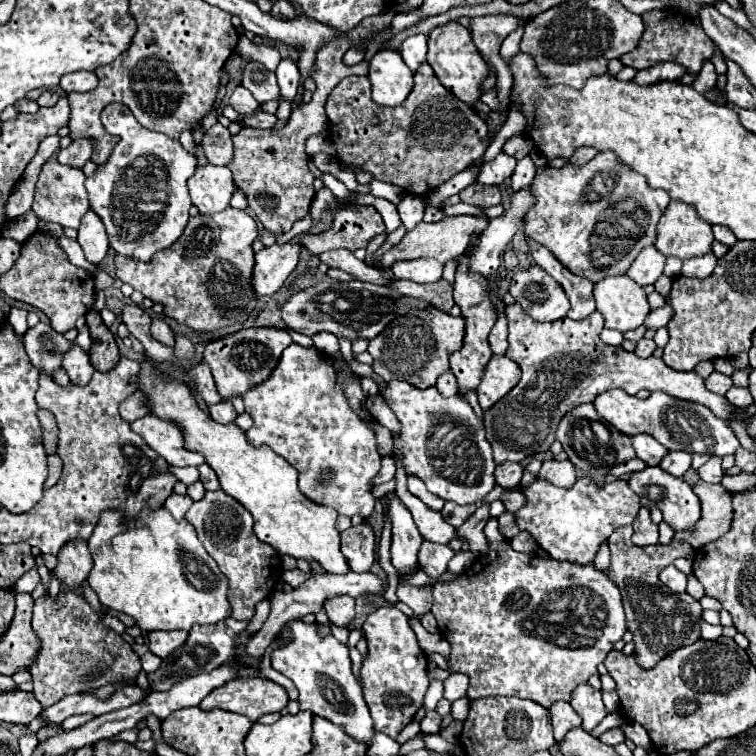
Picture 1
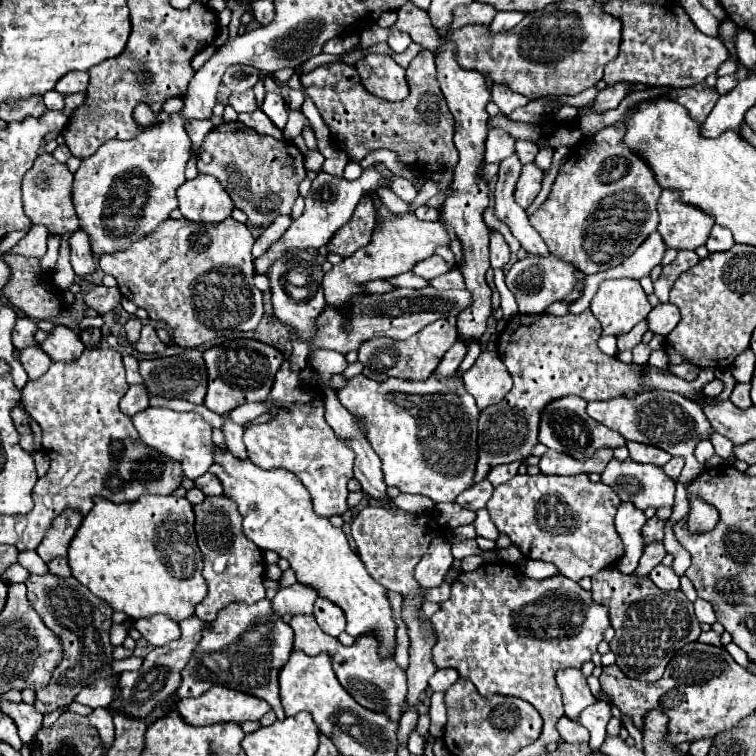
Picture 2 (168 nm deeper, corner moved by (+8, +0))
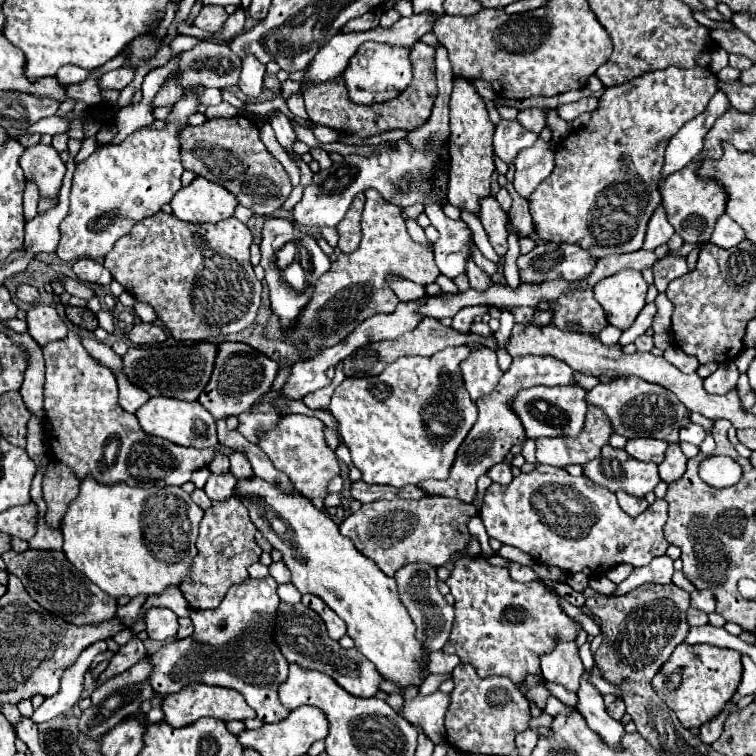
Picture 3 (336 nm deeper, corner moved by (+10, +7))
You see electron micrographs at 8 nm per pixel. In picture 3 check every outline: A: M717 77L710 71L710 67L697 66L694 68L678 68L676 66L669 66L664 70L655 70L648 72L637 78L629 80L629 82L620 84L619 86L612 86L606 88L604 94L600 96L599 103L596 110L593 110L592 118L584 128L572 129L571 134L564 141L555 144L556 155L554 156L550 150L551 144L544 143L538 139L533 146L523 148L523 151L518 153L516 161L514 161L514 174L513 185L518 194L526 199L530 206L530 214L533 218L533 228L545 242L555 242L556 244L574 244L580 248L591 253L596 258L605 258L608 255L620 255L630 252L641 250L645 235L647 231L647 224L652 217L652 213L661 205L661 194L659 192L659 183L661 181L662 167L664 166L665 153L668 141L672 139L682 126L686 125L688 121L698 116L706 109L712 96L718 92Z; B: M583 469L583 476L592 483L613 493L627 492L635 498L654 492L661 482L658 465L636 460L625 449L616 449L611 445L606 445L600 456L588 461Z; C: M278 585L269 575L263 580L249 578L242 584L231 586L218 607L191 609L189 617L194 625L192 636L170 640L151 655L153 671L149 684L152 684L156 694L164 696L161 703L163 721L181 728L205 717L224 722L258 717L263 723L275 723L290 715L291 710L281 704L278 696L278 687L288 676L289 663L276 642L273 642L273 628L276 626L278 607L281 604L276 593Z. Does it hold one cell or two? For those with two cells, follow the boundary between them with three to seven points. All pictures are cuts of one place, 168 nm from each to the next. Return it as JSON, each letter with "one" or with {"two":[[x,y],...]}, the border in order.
{"A":{"two":[[555,156],[553,168],[531,192],[528,198]]},"B":"one","C":{"two":[[164,696],[178,691],[188,683],[220,685],[235,689],[257,716]]}}

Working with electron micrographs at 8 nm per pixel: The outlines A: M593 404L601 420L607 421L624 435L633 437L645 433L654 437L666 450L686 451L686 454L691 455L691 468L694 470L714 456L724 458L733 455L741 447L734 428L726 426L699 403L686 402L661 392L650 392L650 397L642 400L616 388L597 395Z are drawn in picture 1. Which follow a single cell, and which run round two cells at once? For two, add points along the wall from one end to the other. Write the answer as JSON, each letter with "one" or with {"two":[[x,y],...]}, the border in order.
{"A":"one"}

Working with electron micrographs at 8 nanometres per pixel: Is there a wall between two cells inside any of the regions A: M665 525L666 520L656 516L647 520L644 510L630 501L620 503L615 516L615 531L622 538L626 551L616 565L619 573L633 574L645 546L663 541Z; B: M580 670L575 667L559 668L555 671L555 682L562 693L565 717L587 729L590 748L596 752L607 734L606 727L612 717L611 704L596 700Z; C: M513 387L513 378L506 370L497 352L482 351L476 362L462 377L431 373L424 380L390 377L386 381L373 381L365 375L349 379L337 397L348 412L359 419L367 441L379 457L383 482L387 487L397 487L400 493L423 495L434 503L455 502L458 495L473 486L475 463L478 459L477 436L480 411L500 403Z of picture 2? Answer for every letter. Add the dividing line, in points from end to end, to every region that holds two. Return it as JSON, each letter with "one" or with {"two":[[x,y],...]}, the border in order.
{"A":{"two":[[647,520],[639,530],[645,545]]},"B":{"two":[[596,702],[586,706],[573,719]]},"C":{"two":[[462,377],[464,388],[475,400],[479,411]]}}

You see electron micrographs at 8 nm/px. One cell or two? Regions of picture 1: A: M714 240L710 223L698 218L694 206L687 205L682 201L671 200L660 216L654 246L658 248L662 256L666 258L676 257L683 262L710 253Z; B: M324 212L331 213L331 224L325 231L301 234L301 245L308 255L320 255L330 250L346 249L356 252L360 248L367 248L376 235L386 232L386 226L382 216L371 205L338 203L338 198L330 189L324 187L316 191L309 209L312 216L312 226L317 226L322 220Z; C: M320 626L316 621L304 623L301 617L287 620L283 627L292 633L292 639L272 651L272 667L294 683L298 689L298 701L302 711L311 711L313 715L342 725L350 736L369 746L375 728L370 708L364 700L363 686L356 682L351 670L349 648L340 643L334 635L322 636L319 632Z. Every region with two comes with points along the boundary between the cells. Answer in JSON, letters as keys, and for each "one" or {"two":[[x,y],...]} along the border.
{"A":"one","B":"one","C":"one"}

